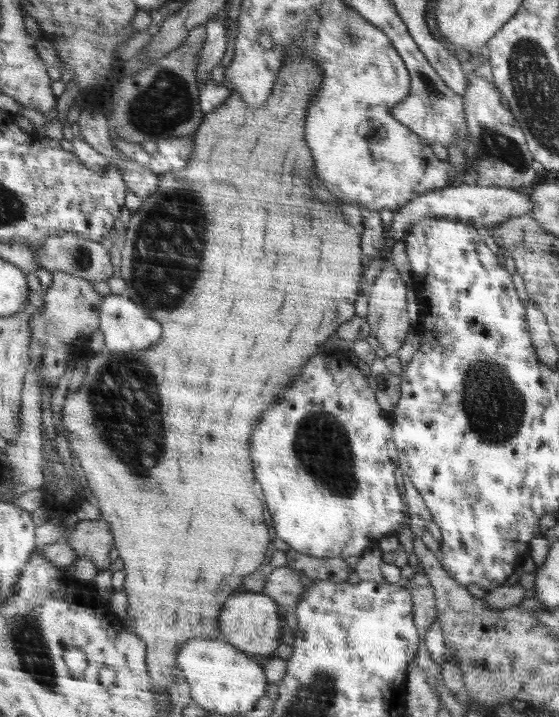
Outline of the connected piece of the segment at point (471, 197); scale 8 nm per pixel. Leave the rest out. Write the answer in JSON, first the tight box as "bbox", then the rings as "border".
{"bbox":[384,183,536,244],"border":[[[465,183],[460,186],[446,186],[439,190],[422,194],[396,211],[392,224],[390,224],[390,230],[384,234],[384,244],[386,242],[394,242],[394,240],[401,240],[412,229],[412,224],[422,218],[444,217],[448,220],[464,222],[478,232],[484,231],[488,233],[490,229],[496,227],[496,224],[502,224],[511,218],[528,214],[534,206],[536,205],[530,199],[530,191],[528,189],[468,185]]]}

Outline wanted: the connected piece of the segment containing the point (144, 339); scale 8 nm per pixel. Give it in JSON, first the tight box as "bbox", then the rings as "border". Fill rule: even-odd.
{"bbox":[101,293,164,353],"border":[[[112,293],[106,297],[102,308],[101,330],[105,335],[106,349],[115,353],[146,350],[164,336],[162,322],[146,313],[146,310],[134,302],[127,293],[122,295]]]}

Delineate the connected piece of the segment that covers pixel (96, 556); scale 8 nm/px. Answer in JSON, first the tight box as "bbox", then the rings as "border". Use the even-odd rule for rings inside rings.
{"bbox":[65,516,116,572],"border":[[[103,516],[96,521],[80,520],[74,530],[65,530],[65,539],[69,546],[79,552],[81,558],[93,560],[98,565],[100,572],[114,567],[113,560],[110,559],[110,552],[112,552],[114,546],[116,547],[114,533],[109,520],[106,520]]]}

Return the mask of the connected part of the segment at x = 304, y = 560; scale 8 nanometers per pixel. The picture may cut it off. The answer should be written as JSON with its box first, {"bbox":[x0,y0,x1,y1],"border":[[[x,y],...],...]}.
{"bbox":[285,549,354,582],"border":[[[294,549],[287,550],[285,555],[287,566],[300,574],[306,574],[314,581],[344,582],[350,572],[354,571],[354,568],[347,565],[342,557],[311,557]]]}

